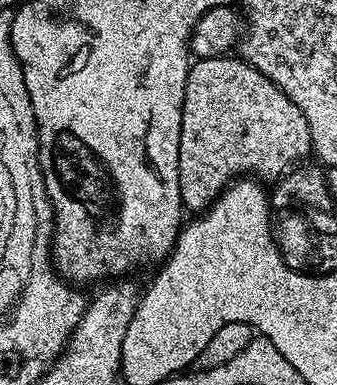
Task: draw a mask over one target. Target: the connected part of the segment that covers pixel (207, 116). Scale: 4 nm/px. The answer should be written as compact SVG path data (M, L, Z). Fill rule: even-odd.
M227 55L192 62L181 109L179 146L181 201L188 212L206 211L223 188L240 177L278 181L312 151L311 130L301 109L265 73L257 73L244 59Z

